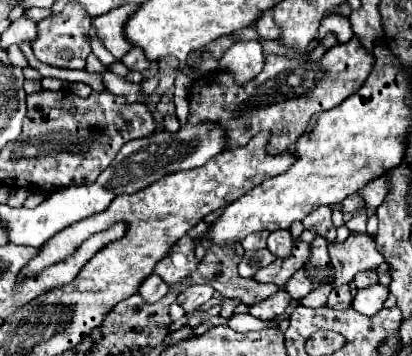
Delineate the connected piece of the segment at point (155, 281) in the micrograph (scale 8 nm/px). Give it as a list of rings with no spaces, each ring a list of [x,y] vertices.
[[[157,274],[147,276],[147,278],[141,282],[141,286],[139,286],[139,296],[143,296],[145,302],[157,302],[157,300],[161,300],[167,292],[169,292],[169,286],[167,286]]]

